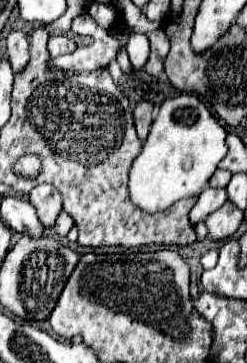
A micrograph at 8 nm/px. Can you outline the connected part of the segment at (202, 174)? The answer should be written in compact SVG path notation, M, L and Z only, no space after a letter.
M180 93L176 97L164 99L164 103L160 105L160 113L152 123L146 141L142 143L142 151L134 159L132 169L128 173L130 201L138 209L144 209L146 213L160 213L184 197L198 197L202 189L208 185L218 163L228 153L226 135L228 135L226 127L220 125L220 121L208 111L208 107L196 95Z

